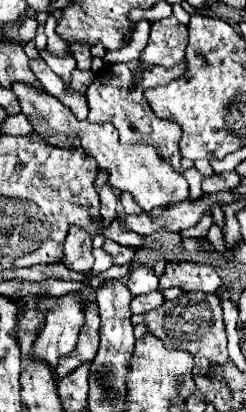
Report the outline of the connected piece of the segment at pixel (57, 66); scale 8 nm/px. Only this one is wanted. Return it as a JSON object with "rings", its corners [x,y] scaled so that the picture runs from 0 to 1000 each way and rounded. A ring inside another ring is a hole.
{"rings":[[[167,121],[167,141],[191,150],[191,160],[272,204],[264,218],[280,218],[280,194],[289,194],[289,175],[305,170],[305,155],[297,155],[297,136],[224,136],[207,131],[199,121]]]}

